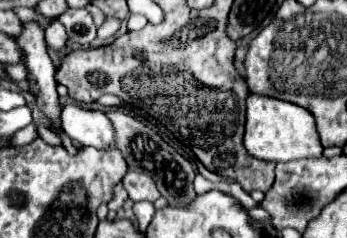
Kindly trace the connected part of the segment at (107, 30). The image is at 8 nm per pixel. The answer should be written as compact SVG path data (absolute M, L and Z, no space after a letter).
M108 18L108 22L104 22L104 26L98 28L98 38L102 38L102 40L112 38L118 28L120 28L120 22L114 20L114 18Z

